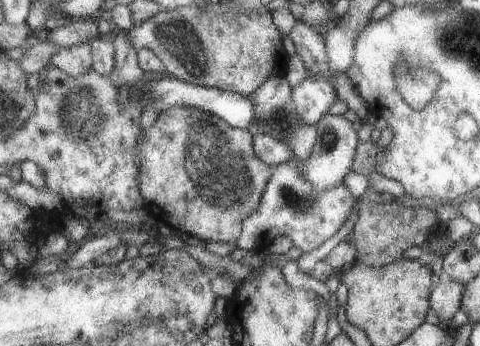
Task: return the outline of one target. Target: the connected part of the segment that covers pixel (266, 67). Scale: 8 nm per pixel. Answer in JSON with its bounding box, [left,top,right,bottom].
[127,6,289,96]

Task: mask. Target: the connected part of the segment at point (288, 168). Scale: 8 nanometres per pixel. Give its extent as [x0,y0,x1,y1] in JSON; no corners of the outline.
[234,158,355,252]

